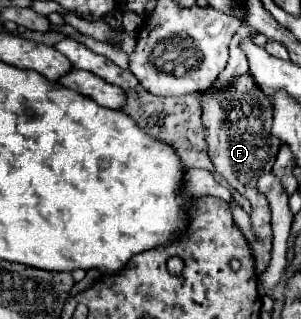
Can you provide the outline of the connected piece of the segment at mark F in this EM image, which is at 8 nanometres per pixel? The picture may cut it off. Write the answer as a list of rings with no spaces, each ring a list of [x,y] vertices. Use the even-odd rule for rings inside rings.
[[[242,75],[238,81],[234,81],[232,87],[228,87],[228,91],[216,97],[204,95],[202,107],[204,107],[202,119],[206,127],[208,155],[214,163],[216,173],[220,173],[240,195],[244,195],[252,203],[252,213],[250,213],[252,227],[258,237],[258,241],[252,243],[252,253],[254,253],[256,274],[260,275],[271,259],[272,225],[270,225],[270,205],[266,197],[256,191],[256,181],[272,169],[276,153],[280,149],[280,139],[270,133],[272,103],[254,85],[250,75]]]

